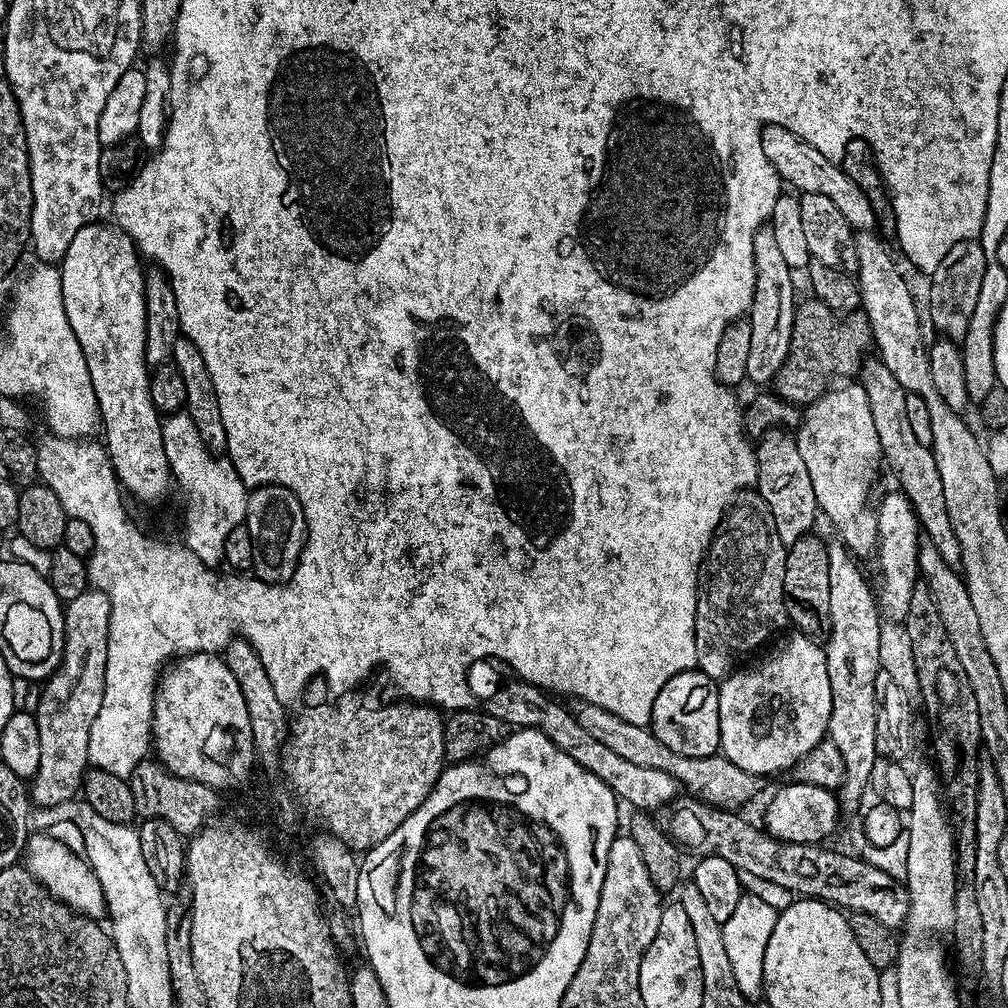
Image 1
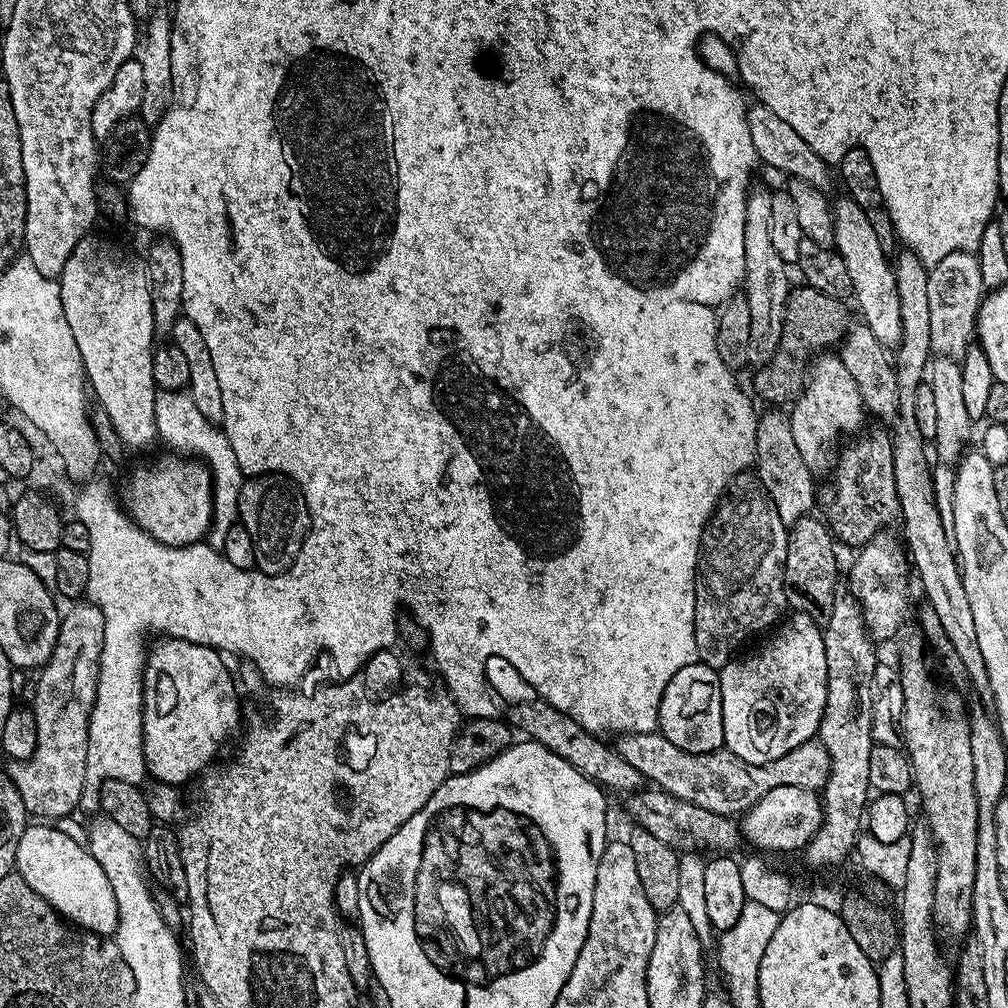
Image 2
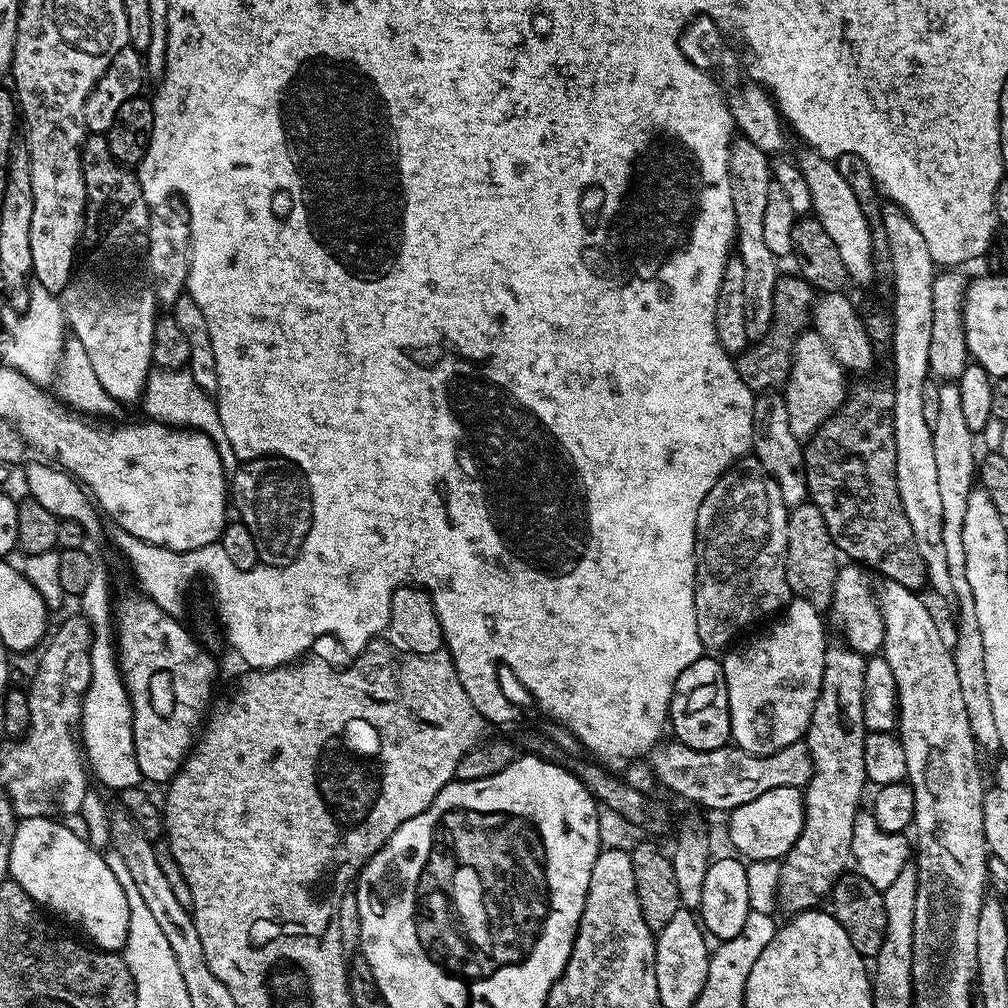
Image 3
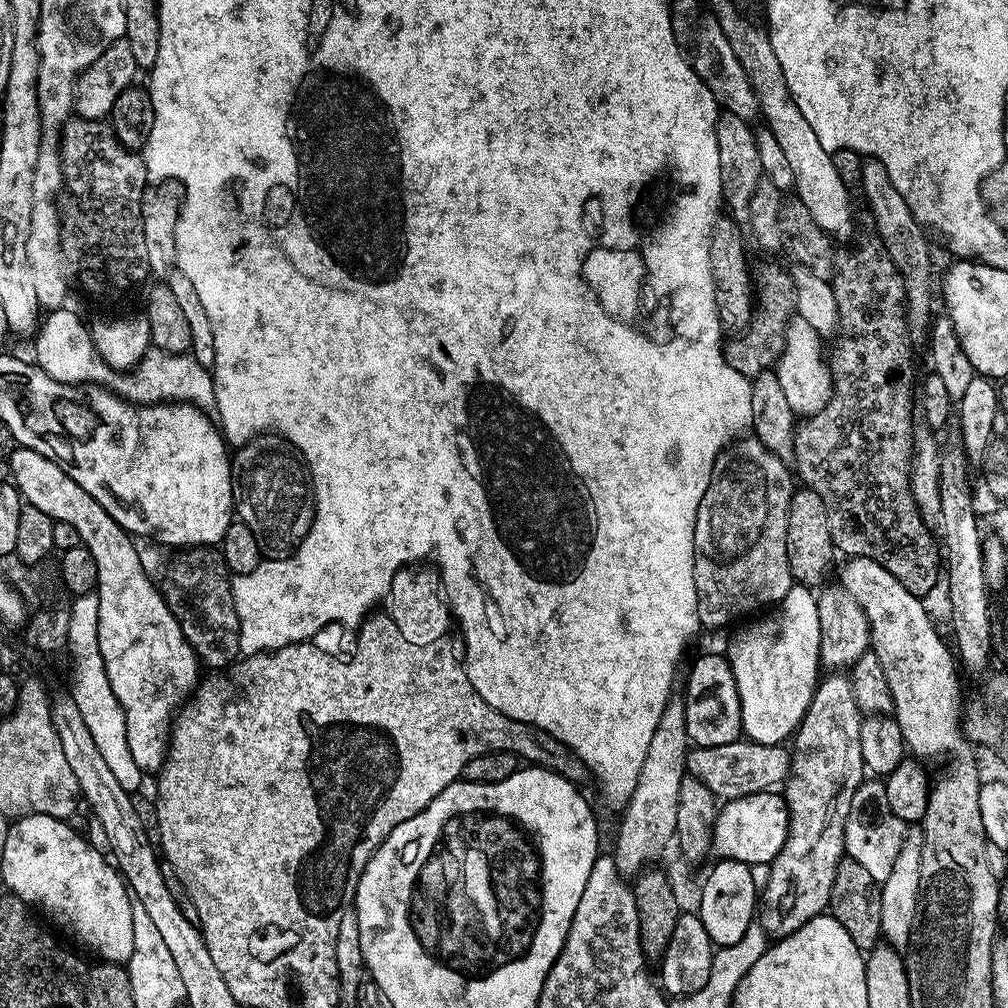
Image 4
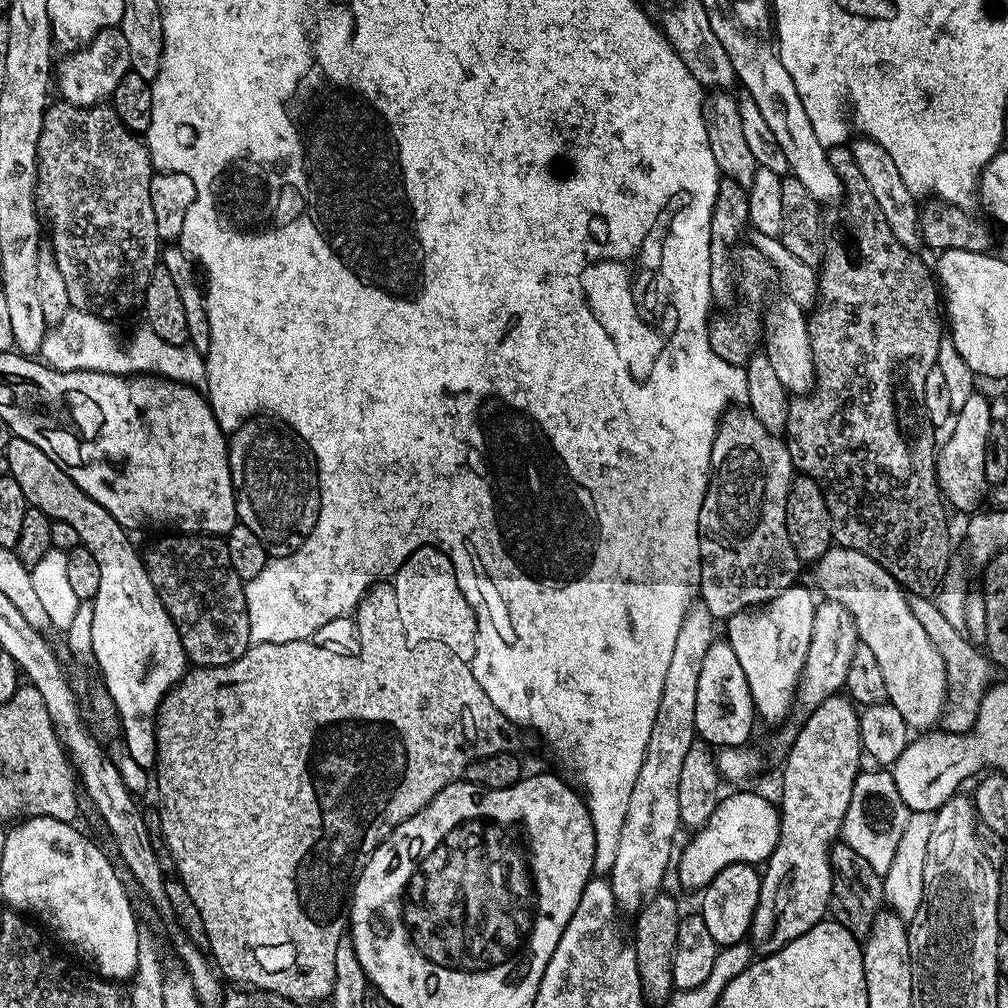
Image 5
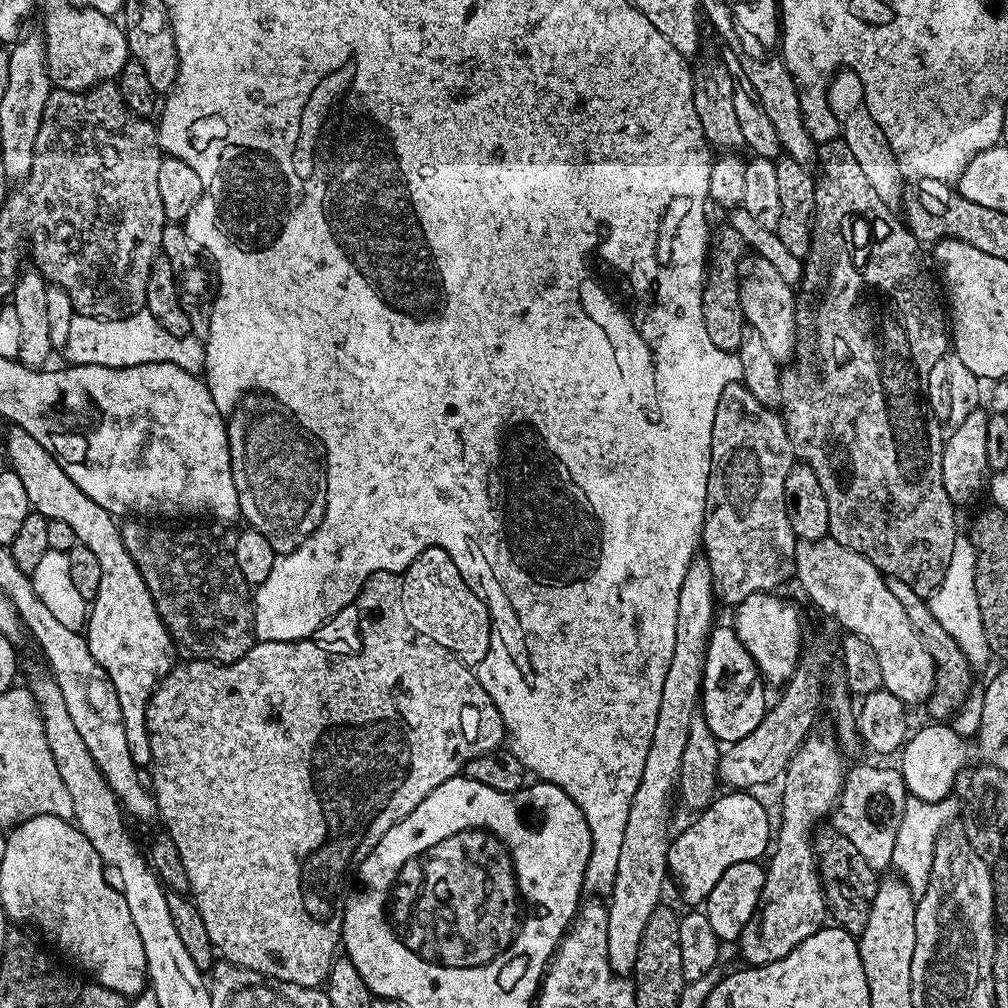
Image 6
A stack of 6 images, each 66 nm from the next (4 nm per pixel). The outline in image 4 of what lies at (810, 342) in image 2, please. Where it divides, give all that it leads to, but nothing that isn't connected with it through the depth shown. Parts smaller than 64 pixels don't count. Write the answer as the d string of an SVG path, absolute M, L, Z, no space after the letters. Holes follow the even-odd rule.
M770 262L764 265L758 272L756 288L756 305L751 323L743 332L733 335L732 340L723 345L726 362L738 374L755 378L762 373L775 369L785 346L785 330L788 323L796 313L797 287L791 271L785 267Z

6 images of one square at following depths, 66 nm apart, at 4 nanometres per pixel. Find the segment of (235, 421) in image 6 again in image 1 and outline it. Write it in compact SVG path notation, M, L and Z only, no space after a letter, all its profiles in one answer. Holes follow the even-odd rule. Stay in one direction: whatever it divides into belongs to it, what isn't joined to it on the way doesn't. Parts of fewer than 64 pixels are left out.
M262 484L253 488L248 494L248 518L246 521L250 530L250 538L254 542L254 558L251 571L255 579L265 580L267 584L285 584L294 574L300 555L304 553L304 541L308 534L308 524L304 521L304 511L298 498L288 488L277 484Z

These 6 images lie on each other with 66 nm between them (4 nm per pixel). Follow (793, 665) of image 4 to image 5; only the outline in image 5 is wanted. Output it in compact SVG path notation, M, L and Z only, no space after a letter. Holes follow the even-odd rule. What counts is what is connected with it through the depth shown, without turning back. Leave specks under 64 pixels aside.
M797 582L782 590L782 594L778 594L773 600L767 600L765 604L749 611L734 614L726 621L727 642L734 654L738 654L738 662L742 662L746 682L754 685L753 702L757 717L768 724L779 725L789 719L796 702L798 682L806 666L810 636L814 634L812 614L818 600L817 597L812 597L813 589L803 588L802 584Z

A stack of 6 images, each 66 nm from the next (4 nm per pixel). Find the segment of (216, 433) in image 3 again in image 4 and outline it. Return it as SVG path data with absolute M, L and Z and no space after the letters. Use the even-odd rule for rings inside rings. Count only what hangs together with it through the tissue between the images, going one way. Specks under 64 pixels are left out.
M149 347L148 352L127 373L128 381L118 388L119 395L129 402L138 404L163 404L175 402L192 404L205 414L215 417L216 399L212 373L204 368L191 354L166 354L162 350Z

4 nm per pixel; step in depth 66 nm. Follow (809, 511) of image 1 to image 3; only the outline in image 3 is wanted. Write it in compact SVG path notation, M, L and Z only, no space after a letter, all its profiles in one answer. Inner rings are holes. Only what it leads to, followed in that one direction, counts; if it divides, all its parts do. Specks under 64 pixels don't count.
M769 390L756 396L752 452L772 475L774 482L778 482L778 490L782 490L782 500L788 504L789 509L794 509L809 499L802 441L796 437L794 430L790 430L790 410L786 410L786 402L779 391Z

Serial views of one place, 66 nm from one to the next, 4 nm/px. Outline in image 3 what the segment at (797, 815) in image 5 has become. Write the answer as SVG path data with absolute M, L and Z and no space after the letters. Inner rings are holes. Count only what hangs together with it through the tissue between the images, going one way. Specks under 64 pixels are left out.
M847 646L829 647L828 651L824 653L824 677L822 678L822 686L820 693L816 699L814 706L814 714L810 718L810 726L806 730L806 743L808 746L808 753L812 759L812 777L808 783L808 787L803 789L804 798L804 825L802 826L801 836L794 842L793 848L783 856L780 865L780 891L779 891L779 907L785 908L788 914L795 914L797 912L806 912L817 907L816 904L820 899L827 897L829 893L837 887L838 881L845 875L846 869L849 867L852 860L852 839L854 838L854 818L862 810L860 804L860 795L863 794L864 788L866 789L866 781L868 775L866 774L866 758L864 757L864 738L866 729L864 727L864 679L866 678L866 666L864 665L865 657L859 652Z

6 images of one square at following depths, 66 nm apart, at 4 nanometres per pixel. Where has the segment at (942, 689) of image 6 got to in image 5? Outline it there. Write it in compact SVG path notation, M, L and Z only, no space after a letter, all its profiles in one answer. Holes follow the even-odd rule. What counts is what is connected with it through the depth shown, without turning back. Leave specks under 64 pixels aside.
M911 593L908 596L908 605L914 610L914 616L926 630L927 636L932 638L935 648L942 656L943 665L946 666L948 700L940 717L939 727L945 732L968 733L976 725L982 698L992 684L991 661L957 625L947 621L939 605L931 597Z

